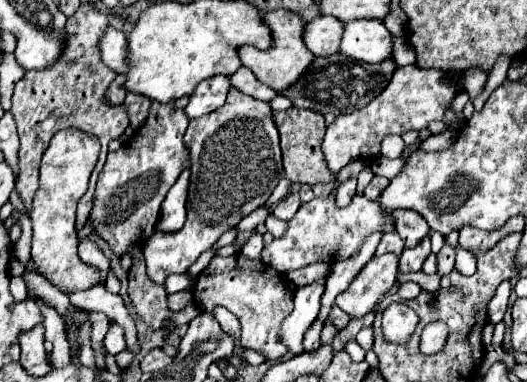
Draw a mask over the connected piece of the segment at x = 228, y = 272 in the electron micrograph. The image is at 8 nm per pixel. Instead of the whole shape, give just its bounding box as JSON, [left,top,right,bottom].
[192,254,294,358]

